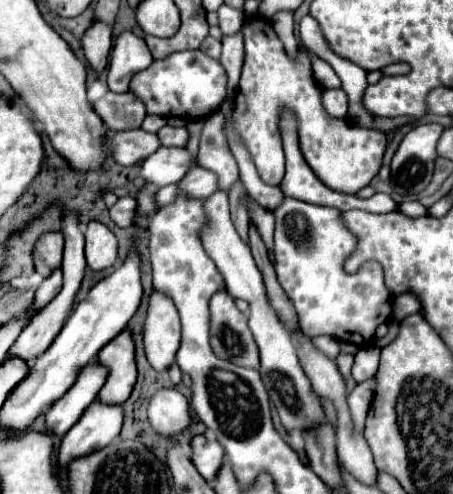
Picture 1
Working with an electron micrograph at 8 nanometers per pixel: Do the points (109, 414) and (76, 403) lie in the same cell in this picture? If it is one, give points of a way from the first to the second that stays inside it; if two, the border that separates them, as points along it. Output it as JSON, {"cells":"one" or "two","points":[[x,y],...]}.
{"cells":"two","points":[[62,437],[82,418],[82,415],[86,412],[86,409],[95,400],[97,400]]}

